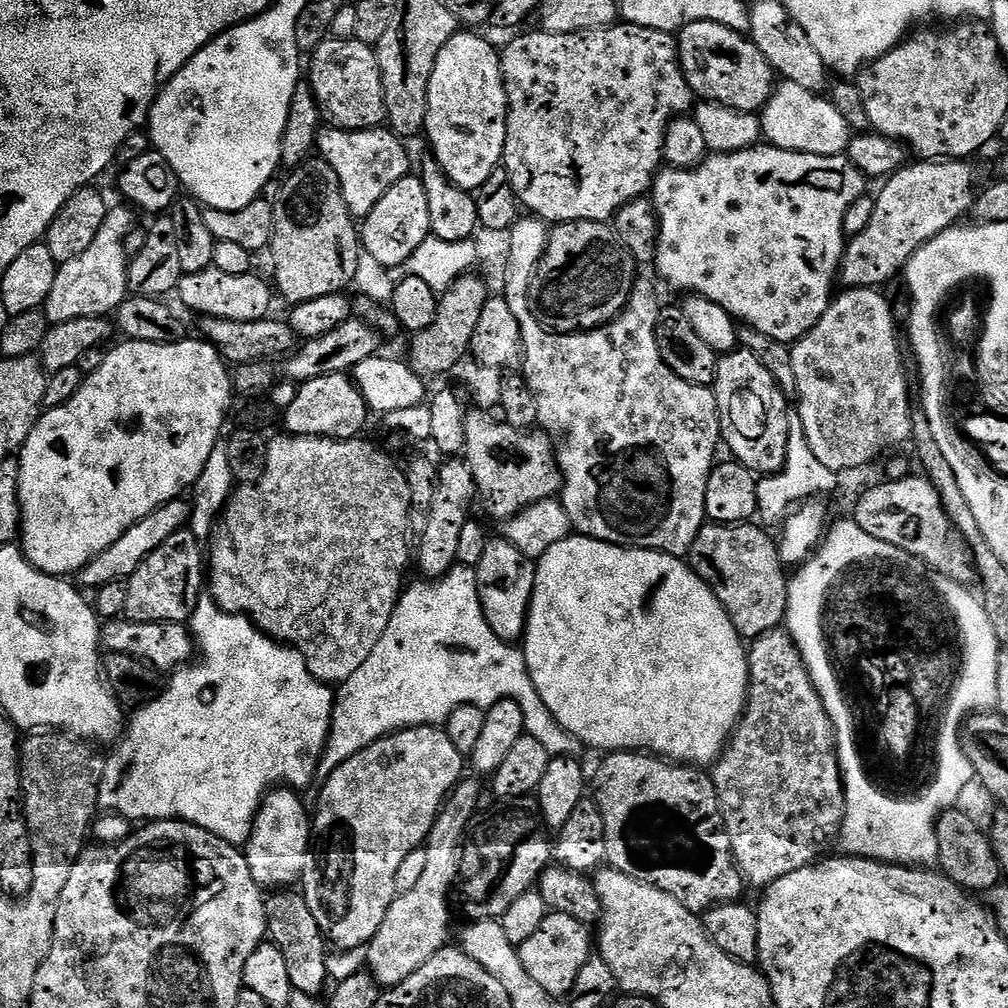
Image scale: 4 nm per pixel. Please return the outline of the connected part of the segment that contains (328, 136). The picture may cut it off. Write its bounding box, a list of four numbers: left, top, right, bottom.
[316,126,409,217]

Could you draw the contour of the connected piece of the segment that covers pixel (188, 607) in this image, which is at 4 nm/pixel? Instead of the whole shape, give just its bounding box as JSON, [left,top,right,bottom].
[124,530,206,622]

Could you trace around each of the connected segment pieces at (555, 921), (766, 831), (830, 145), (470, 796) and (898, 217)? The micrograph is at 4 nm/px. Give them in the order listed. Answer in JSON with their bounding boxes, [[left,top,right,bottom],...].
[[518,911,594,998],[710,631,846,890],[760,79,854,156],[367,779,482,989],[839,160,976,288]]

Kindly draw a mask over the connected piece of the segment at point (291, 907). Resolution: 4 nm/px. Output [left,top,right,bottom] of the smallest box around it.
[265,890,328,996]

